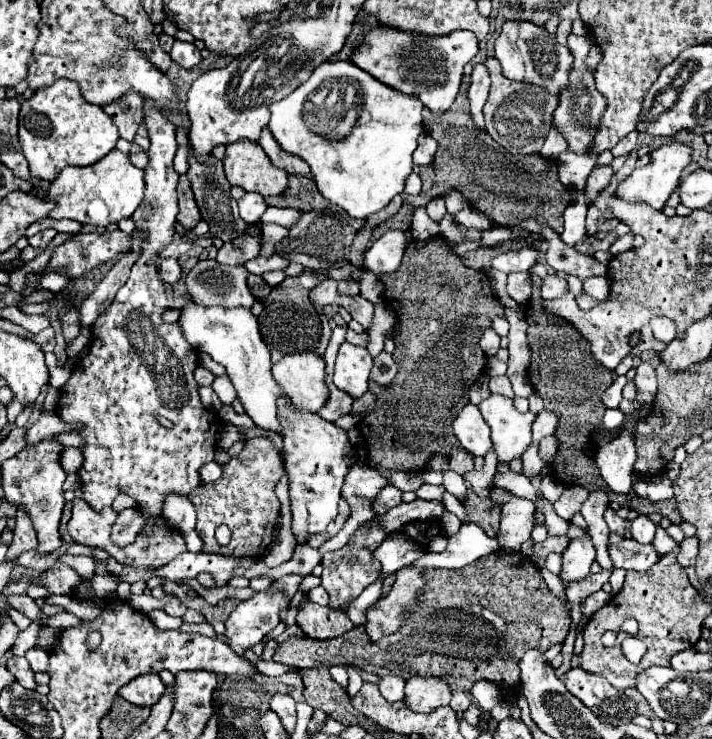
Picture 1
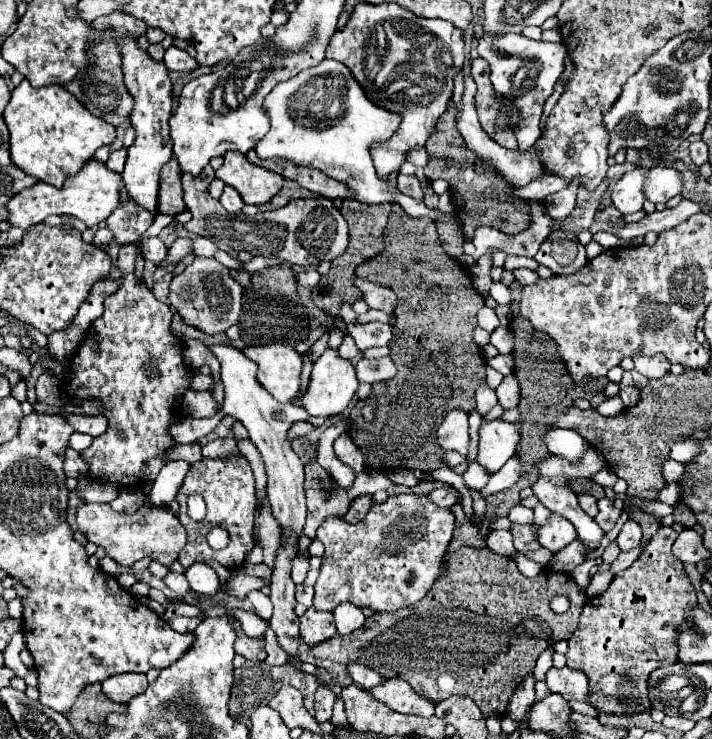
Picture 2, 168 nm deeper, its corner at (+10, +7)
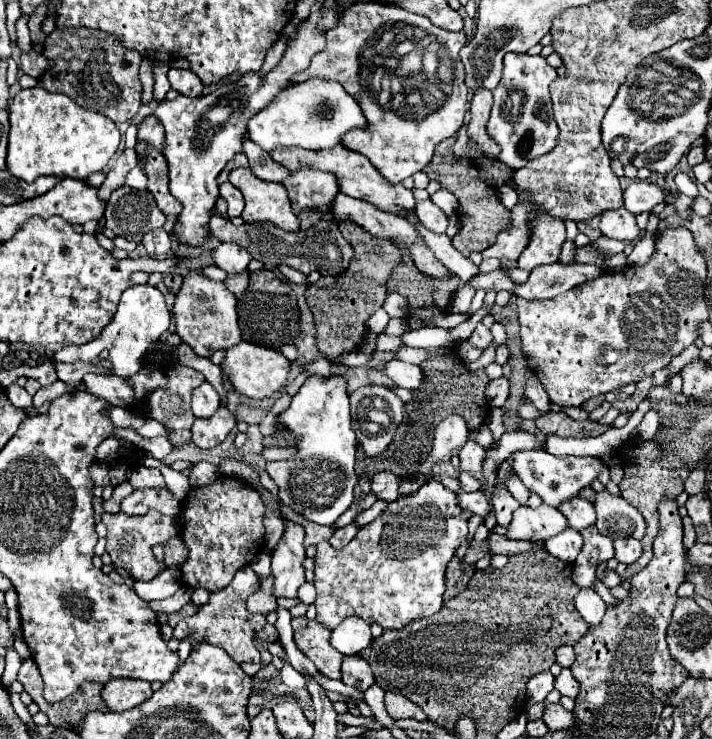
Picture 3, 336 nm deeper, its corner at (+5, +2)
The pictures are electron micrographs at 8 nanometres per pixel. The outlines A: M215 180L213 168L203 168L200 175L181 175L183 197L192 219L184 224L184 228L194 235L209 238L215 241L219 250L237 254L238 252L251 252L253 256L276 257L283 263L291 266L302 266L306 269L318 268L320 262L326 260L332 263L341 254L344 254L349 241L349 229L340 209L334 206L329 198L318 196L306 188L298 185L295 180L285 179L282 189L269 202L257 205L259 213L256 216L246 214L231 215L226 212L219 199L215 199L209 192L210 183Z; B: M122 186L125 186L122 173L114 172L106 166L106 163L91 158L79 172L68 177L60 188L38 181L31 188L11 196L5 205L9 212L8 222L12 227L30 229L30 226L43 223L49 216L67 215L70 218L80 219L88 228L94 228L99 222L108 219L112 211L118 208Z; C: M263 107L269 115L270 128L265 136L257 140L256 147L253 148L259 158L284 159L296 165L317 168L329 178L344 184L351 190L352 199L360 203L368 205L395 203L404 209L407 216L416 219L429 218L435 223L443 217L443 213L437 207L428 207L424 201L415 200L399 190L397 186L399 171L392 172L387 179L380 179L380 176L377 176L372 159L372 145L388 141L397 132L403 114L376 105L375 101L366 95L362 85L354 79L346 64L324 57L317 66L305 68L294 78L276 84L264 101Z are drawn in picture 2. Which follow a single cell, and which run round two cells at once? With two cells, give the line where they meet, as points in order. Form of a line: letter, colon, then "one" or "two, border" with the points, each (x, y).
A: two, border (318, 196), (295, 198), (273, 210), (259, 212)
B: one
C: one

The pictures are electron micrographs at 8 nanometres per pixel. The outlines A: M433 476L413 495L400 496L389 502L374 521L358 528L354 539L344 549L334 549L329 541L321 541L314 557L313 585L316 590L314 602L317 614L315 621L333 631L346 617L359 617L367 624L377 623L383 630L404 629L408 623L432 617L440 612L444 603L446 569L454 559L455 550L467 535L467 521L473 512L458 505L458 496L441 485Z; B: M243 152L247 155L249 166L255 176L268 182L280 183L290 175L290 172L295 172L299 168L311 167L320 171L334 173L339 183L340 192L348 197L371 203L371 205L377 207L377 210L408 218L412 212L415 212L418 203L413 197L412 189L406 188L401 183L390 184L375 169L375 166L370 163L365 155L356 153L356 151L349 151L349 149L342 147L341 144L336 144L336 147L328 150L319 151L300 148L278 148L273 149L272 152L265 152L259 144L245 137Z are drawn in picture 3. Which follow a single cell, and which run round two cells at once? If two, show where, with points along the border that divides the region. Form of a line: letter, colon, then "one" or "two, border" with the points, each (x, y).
A: one
B: two, border (270, 152), (269, 155), (274, 160), (290, 171)

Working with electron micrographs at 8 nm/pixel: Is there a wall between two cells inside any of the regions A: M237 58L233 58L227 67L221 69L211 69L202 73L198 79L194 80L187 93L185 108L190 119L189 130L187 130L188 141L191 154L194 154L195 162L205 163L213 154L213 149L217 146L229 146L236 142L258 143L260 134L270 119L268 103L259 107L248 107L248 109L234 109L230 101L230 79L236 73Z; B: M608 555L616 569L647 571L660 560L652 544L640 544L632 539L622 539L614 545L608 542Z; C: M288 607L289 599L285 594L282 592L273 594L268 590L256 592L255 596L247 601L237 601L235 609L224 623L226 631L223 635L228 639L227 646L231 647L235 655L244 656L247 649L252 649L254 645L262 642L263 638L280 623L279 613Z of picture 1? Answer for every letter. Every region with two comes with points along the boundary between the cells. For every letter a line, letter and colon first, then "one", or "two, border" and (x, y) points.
A: one
B: one
C: one

